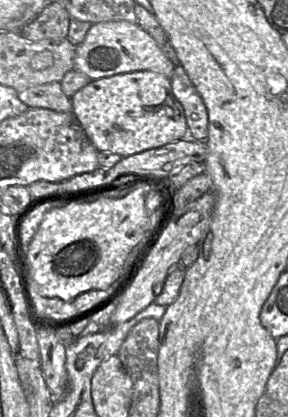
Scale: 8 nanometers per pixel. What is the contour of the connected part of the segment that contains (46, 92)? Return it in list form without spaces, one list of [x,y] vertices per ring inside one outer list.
[[[60,82],[27,88],[18,92],[18,97],[29,108],[43,108],[64,113],[72,112],[71,98],[64,94]]]

